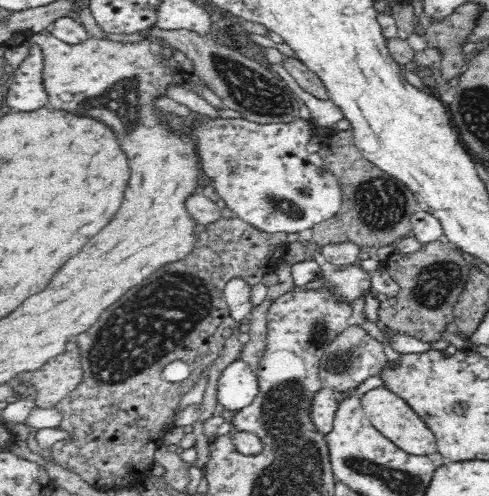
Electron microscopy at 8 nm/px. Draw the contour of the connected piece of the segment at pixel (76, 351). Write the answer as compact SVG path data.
M75 340L68 342L66 352L52 357L44 366L29 369L20 375L22 382L30 381L37 390L36 406L54 408L82 382L84 369L80 345Z

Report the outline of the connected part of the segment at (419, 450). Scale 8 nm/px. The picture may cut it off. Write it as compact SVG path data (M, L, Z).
M384 385L366 390L366 392L360 394L360 404L374 428L387 436L398 448L416 456L430 456L438 452L436 438L428 430L429 426L426 426L422 417L393 390Z

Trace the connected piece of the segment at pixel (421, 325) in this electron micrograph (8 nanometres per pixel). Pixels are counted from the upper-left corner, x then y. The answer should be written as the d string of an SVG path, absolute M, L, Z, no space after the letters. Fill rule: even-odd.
M445 240L422 245L414 254L393 253L387 261L387 271L400 286L396 296L379 302L376 312L394 333L416 337L421 342L444 341L448 324L454 322L453 307L464 286L470 280L470 258ZM385 318L404 318L386 320Z

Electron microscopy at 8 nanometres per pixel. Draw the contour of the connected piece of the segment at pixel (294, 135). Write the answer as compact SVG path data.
M201 115L200 121L193 122L194 131L193 136L197 138L199 155L201 158L201 167L203 168L203 172L207 177L213 178L213 187L219 194L220 198L226 202L226 205L236 214L237 218L240 218L243 222L252 225L252 227L256 230L260 230L264 234L296 234L316 228L316 226L324 225L326 222L330 221L330 218L334 218L334 216L338 216L340 214L340 210L342 210L343 200L343 192L342 185L340 184L339 178L328 168L322 170L320 166L316 166L316 164L310 163L306 158L305 145L310 136L313 135L312 128L308 121L298 120L291 122L290 124L280 124L280 123L272 123L272 124L258 124L257 122L252 122L251 120L244 118L231 118L226 119L219 117L218 119L210 119L206 116Z

